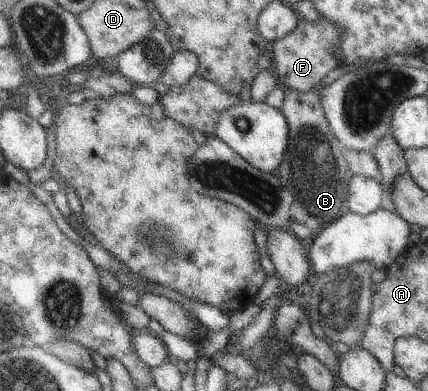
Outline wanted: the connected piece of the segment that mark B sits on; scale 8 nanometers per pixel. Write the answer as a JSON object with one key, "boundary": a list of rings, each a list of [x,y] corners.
{"boundary":[[[322,85],[307,93],[298,92],[293,89],[285,92],[284,102],[280,112],[286,117],[288,125],[288,144],[279,169],[276,171],[281,183],[284,183],[285,189],[288,189],[294,196],[290,206],[289,215],[295,222],[304,224],[315,234],[322,232],[331,224],[336,222],[345,214],[351,212],[346,206],[348,198],[348,187],[351,178],[354,176],[348,166],[348,161],[344,157],[343,147],[339,140],[332,134],[322,108]]]}

